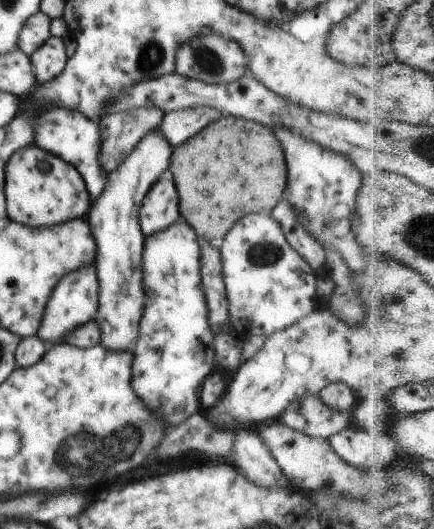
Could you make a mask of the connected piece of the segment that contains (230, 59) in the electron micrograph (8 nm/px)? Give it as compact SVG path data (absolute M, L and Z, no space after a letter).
M198 35L186 41L186 45L180 45L176 51L176 71L184 77L203 81L206 85L226 85L230 81L236 81L246 73L246 59L244 53L234 41L224 39L220 35Z

